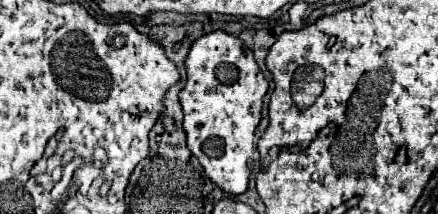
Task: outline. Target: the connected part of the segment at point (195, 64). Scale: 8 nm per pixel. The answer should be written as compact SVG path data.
M222 30L204 34L196 38L190 46L190 52L184 60L186 66L186 84L180 90L178 98L184 110L184 132L186 132L186 144L190 146L190 152L198 158L208 178L220 186L224 192L236 196L246 192L250 168L248 162L254 154L254 140L256 140L256 126L260 122L262 114L262 98L268 92L268 82L258 70L258 64L254 62L252 50L248 50L240 38L230 36Z

